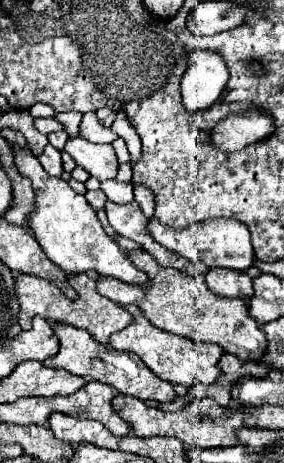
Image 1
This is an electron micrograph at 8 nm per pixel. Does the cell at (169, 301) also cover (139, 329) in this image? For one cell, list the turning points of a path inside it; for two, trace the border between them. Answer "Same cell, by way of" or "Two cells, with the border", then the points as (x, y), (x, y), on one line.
Two cells, with the border (126, 308), (127, 305), (136, 305), (156, 328), (179, 334), (192, 340), (218, 344), (225, 353)

